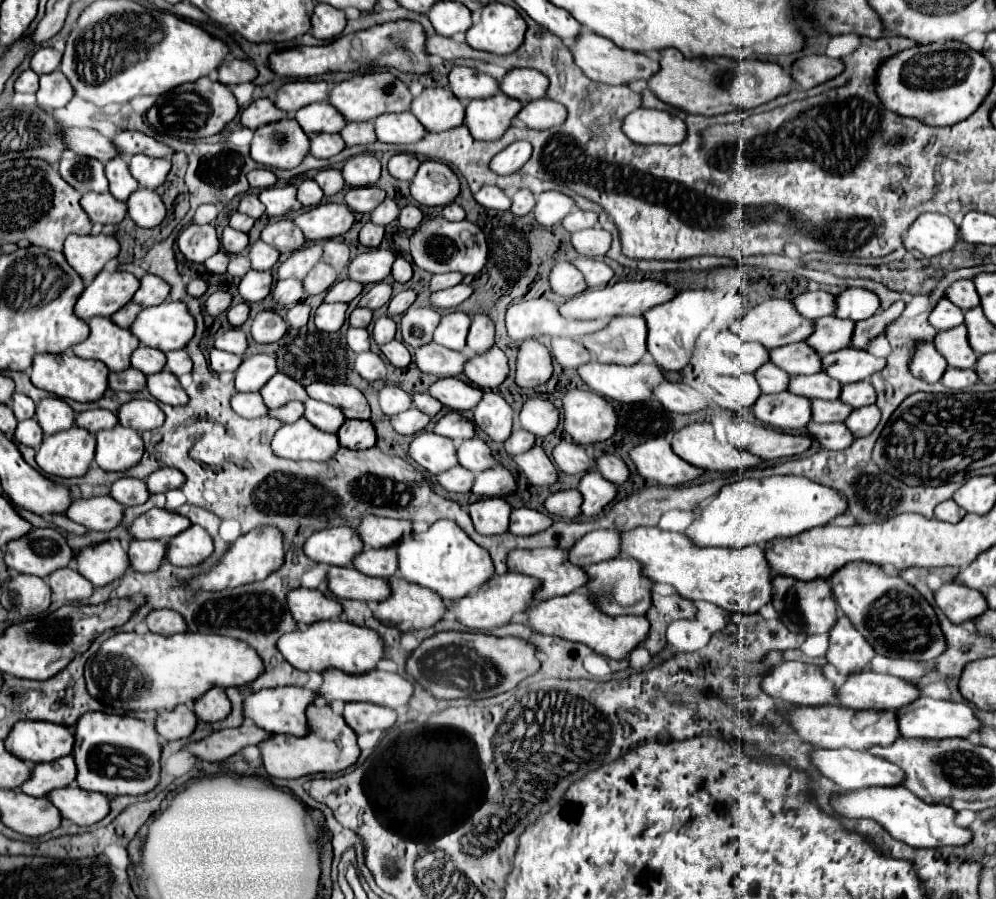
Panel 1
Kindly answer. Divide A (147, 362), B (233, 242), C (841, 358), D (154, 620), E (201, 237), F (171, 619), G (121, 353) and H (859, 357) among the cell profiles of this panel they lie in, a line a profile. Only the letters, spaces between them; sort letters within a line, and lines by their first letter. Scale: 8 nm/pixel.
A
B
C H
D F
E
G

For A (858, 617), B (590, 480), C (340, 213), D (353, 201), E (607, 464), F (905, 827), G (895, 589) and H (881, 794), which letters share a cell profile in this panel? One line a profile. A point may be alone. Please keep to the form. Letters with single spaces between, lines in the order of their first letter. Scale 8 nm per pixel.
A G
B
C
D
E
F H

